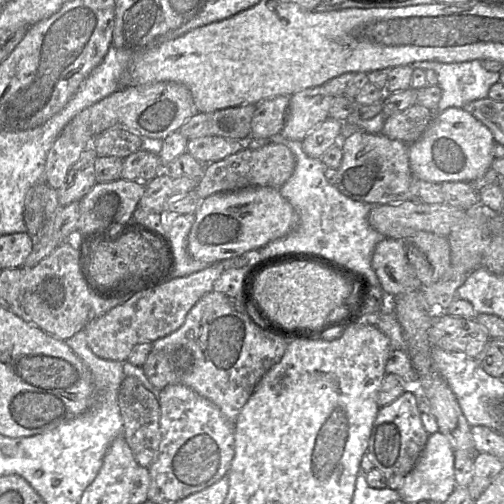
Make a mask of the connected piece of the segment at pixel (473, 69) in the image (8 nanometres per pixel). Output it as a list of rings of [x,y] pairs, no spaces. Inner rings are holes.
[[[426,60],[413,62],[410,66],[437,73],[442,97],[436,112],[449,107],[463,108],[471,101],[487,98],[490,87],[500,80],[499,72],[486,70],[480,60],[458,63]]]

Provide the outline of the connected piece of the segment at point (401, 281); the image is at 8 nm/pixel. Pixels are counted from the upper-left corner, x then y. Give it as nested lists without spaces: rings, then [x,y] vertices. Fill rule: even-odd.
[[[391,238],[380,241],[374,249],[372,267],[387,297],[396,297],[402,293],[409,285],[412,269],[405,242]]]

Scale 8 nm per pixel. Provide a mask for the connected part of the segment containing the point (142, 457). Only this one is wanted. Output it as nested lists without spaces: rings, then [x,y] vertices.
[[[129,376],[121,383],[118,403],[123,420],[123,436],[138,465],[149,469],[157,456],[161,442],[161,411],[158,397],[147,390],[138,379]]]

